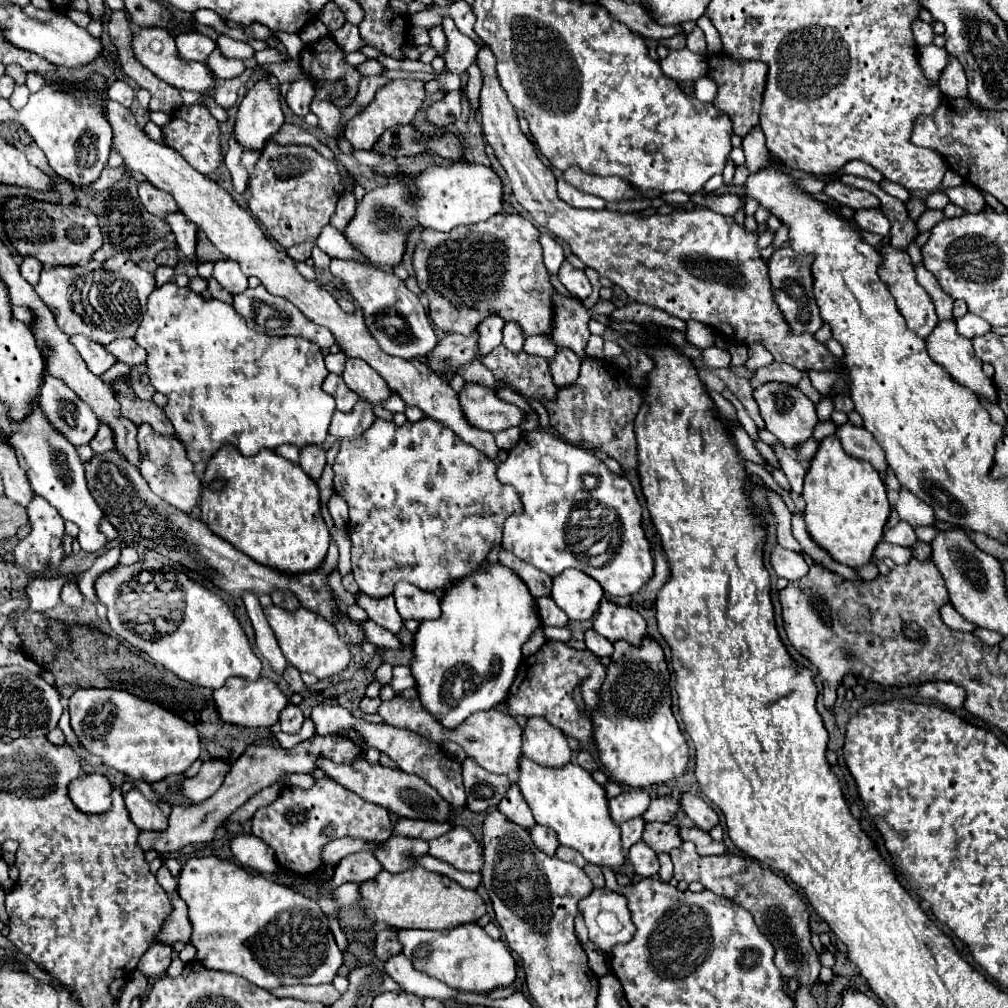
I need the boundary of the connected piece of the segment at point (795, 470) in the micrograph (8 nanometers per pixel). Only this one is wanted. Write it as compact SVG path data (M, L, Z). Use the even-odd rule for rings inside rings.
M779 444L779 446L775 446L775 456L779 458L779 462L781 462L781 468L783 468L783 472L785 472L785 476L787 476L787 480L791 482L791 488L793 488L793 492L797 492L797 494L801 494L801 490L803 490L803 476L805 476L805 470L801 468L801 464Z

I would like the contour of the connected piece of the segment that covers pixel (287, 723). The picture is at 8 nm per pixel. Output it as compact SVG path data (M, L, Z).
M289 702L289 704L283 708L283 712L281 712L279 730L281 730L281 732L287 732L287 734L295 734L295 732L301 730L303 720L305 720L305 716L303 716L301 708Z

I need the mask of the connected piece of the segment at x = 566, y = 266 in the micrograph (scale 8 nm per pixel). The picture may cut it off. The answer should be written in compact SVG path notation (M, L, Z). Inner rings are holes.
M563 262L561 270L559 270L559 280L561 280L561 284L567 288L567 292L569 292L571 296L575 296L577 300L583 302L583 300L587 300L587 298L591 296L591 290L593 290L593 288L591 288L585 272L573 268L569 262Z

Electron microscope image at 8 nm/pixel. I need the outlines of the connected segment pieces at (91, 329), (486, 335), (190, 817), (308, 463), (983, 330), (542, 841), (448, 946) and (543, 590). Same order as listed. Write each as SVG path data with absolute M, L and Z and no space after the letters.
M117 254L105 262L87 262L77 266L53 266L41 270L35 292L53 312L57 326L67 336L83 334L93 342L109 344L121 336L135 336L143 316L147 296L155 290L153 274L139 268L133 260Z
M489 314L481 324L479 324L479 352L481 356L489 354L493 348L501 344L501 328L505 326L505 320L501 320L497 314Z
M313 736L305 740L303 744L295 746L293 750L285 750L273 744L265 746L249 746L237 762L231 766L231 770L225 774L223 786L219 788L217 794L213 794L209 800L203 800L197 806L173 806L171 816L169 816L169 826L163 832L141 832L139 834L139 848L143 852L155 850L157 854L167 854L167 852L177 852L189 844L201 844L201 842L211 842L215 836L217 826L221 826L239 806L247 802L255 792L281 782L283 774L293 774L293 772L305 772L311 774L315 770L317 758L331 758L333 762L353 762L357 756L361 756L365 750L363 746L355 746L347 738L339 736Z
M305 446L301 448L301 456L299 456L299 466L313 478L317 480L325 468L325 450L323 446Z
M965 314L963 318L957 320L957 332L965 338L975 338L975 336L983 336L991 330L991 326L981 320L979 316L973 316L973 314Z
M533 824L533 828L529 832L531 832L531 840L535 842L535 846L541 852L545 852L549 856L555 856L555 850L557 850L559 842L557 842L557 834L553 830L549 830L541 824Z
M461 924L451 930L397 930L403 954L413 966L439 978L455 990L491 992L511 986L515 980L515 960L503 940L493 940L477 924Z
M503 548L499 550L499 562L503 566L507 566L509 570L513 570L529 588L533 598L541 598L541 596L549 596L551 592L551 578L545 576L545 572L533 568L531 564L525 564L521 560L517 560L517 556L513 556L511 552L505 552Z

